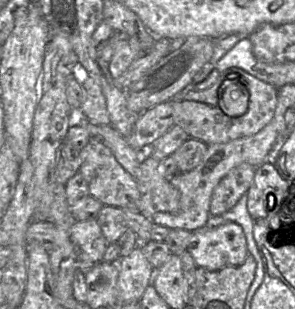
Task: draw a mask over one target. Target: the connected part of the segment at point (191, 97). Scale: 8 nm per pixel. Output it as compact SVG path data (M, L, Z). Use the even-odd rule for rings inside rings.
M231 67L220 72L216 82L204 90L187 88L176 94L171 100L175 110L175 125L182 127L190 138L199 139L206 144L225 143L234 139L258 133L272 120L277 106L278 89L241 68ZM227 77L237 78L248 90L249 104L247 111L238 117L226 115L218 101L218 89Z

